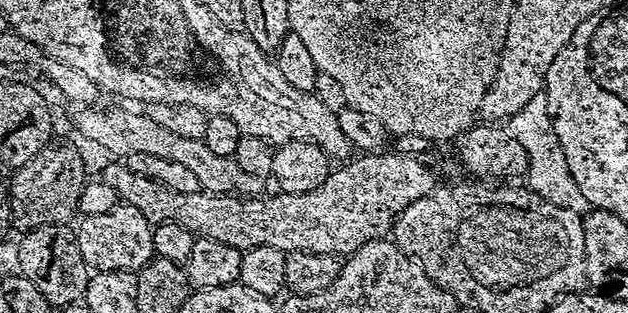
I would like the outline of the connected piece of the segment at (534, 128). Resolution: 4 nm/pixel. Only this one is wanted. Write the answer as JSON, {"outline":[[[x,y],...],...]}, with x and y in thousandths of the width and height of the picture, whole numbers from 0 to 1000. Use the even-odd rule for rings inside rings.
{"outline":[[[869,300],[849,310],[849,323],[842,323],[828,358],[817,367],[811,383],[811,422],[841,492],[836,585],[844,607],[874,642],[874,655],[912,668],[912,681],[925,690],[943,671],[943,639],[935,636],[925,604],[919,604],[919,578],[912,578],[912,553],[906,553],[906,514],[900,514],[900,476],[893,476],[893,450],[887,450],[887,425],[881,425]]]}

